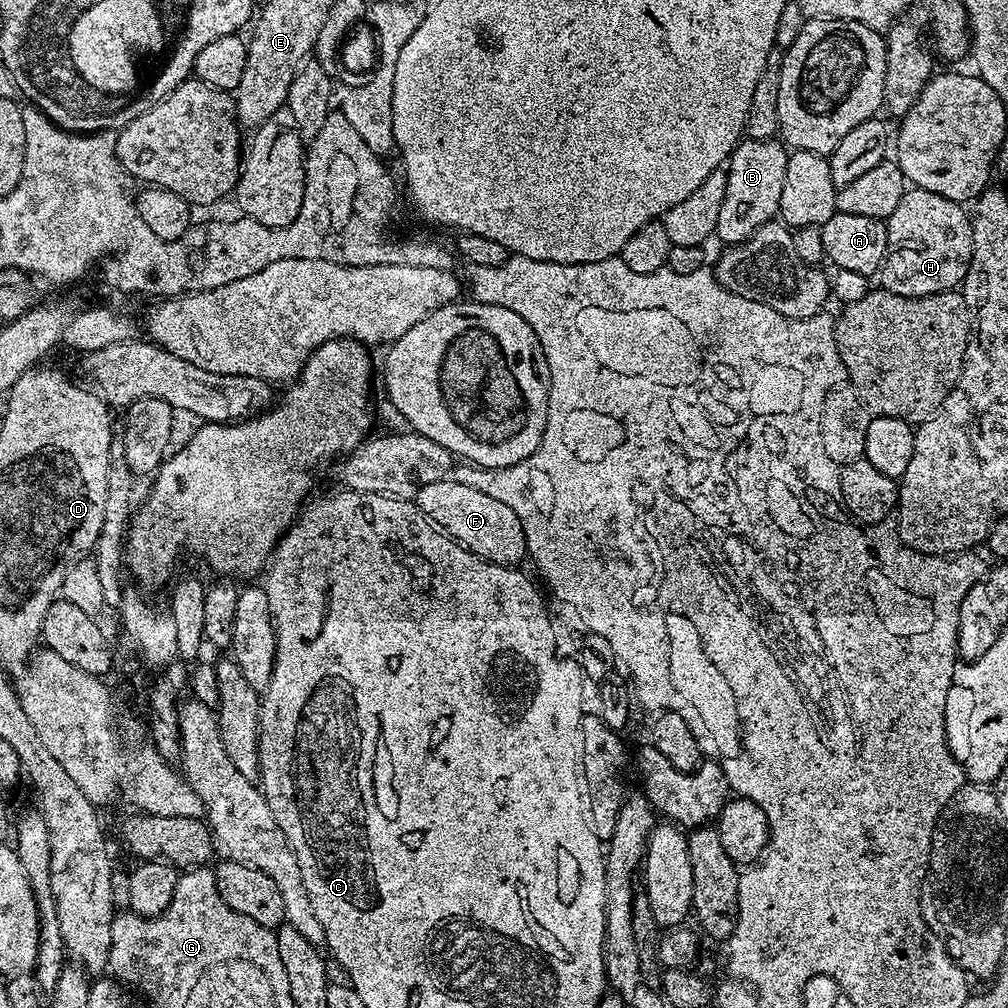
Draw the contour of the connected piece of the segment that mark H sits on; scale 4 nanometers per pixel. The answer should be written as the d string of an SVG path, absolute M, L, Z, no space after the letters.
M909 187L902 202L887 218L888 254L884 258L884 267L878 273L883 291L893 292L899 296L929 296L935 292L946 292L963 285L972 265L972 220L964 213L963 203L942 198L930 190Z

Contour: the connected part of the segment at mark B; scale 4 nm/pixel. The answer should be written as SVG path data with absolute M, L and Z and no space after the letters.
M744 138L737 144L726 161L726 198L722 198L722 211L718 214L718 226L714 233L715 239L721 240L721 245L731 246L746 242L762 225L773 223L779 217L789 155L789 149L776 138Z

